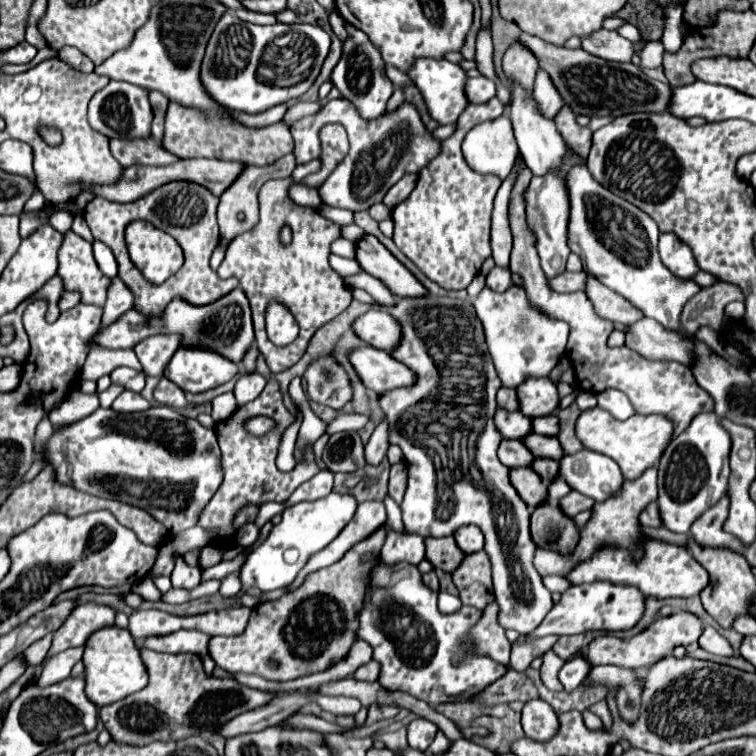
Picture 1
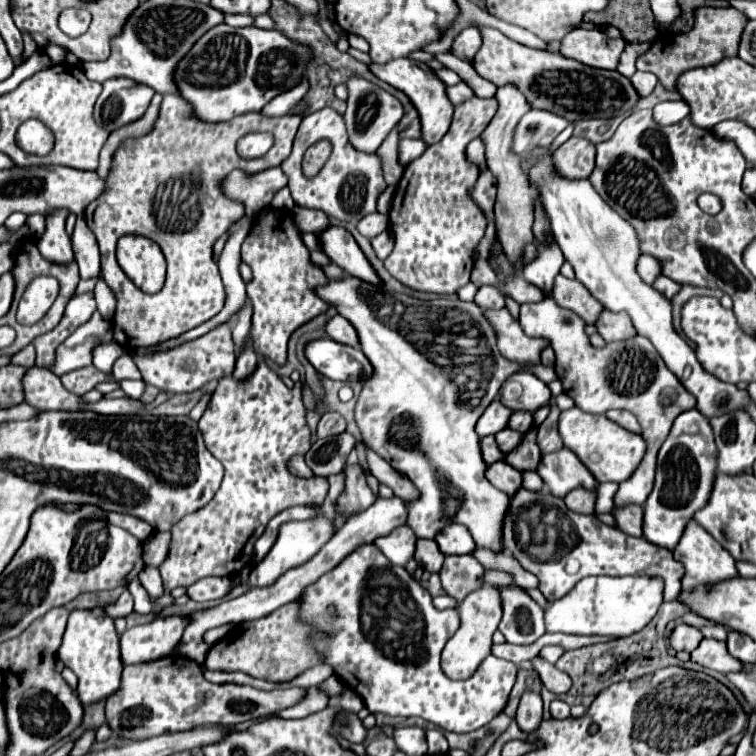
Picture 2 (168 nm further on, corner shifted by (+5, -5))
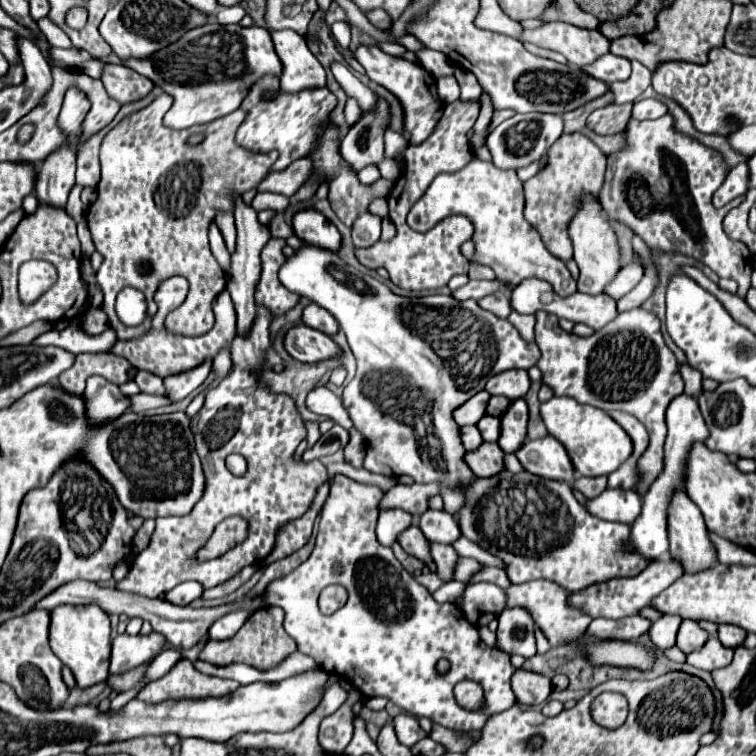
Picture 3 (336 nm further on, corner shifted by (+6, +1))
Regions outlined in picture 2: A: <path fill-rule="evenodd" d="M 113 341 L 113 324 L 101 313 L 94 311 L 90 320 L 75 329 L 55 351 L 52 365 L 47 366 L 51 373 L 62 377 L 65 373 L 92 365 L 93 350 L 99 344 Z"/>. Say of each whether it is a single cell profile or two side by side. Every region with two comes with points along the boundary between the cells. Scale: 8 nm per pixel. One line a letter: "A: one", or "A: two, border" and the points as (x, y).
A: one

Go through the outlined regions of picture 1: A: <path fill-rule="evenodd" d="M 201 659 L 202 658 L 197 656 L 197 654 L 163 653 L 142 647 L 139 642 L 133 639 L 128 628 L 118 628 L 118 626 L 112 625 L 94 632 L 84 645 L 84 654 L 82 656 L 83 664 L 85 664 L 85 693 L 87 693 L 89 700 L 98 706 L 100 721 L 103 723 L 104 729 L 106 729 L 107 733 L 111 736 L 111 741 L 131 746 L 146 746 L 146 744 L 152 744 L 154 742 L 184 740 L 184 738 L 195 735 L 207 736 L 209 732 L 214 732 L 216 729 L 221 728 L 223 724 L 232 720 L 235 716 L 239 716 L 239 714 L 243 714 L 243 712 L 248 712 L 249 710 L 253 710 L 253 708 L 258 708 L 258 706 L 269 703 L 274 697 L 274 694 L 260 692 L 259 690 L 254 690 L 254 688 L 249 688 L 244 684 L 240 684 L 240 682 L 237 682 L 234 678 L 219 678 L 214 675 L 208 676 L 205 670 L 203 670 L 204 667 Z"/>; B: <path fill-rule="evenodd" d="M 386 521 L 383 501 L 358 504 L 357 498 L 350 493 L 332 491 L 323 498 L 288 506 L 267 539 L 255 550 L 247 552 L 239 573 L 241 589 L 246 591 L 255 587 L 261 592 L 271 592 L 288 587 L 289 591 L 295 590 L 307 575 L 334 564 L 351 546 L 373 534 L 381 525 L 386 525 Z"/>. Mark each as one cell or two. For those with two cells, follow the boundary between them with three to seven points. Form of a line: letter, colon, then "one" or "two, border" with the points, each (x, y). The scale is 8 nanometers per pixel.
A: two, border (141, 646), (139, 648), (140, 657), (147, 670), (146, 686), (117, 701), (98, 707)
B: two, border (358, 504), (351, 519), (336, 537), (306, 562), (288, 587)

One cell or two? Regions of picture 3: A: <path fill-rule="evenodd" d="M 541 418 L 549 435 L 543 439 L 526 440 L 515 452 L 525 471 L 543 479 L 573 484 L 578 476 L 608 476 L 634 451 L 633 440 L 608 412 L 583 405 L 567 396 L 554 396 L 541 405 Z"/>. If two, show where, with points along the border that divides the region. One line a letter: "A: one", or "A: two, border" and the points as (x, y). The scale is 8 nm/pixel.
A: two, border (549, 434), (554, 436), (564, 447), (577, 476)

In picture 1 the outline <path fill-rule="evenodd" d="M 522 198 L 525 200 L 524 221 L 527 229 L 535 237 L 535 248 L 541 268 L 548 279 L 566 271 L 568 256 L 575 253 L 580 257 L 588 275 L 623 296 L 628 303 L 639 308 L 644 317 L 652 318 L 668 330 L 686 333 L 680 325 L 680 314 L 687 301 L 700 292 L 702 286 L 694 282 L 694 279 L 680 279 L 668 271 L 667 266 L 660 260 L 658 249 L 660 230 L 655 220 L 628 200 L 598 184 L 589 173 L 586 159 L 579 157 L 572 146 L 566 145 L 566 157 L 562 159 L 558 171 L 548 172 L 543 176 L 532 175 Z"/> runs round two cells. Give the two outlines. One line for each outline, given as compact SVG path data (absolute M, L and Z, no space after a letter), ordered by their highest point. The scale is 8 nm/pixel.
M566 145L566 157L562 159L562 165L558 171L548 172L547 175L532 175L527 189L523 192L525 200L524 221L532 236L535 237L535 248L539 255L541 268L548 279L552 279L563 271L566 271L566 263L569 254L572 254L567 245L568 217L570 216L570 197L565 177L568 171L576 165L586 165L586 159L579 157L572 146Z
M586 165L570 169L565 179L571 201L567 245L580 257L584 270L639 308L644 317L652 318L668 330L686 333L680 325L680 314L687 301L700 292L702 286L694 279L680 279L672 275L660 260L660 230L655 220L598 184Z

